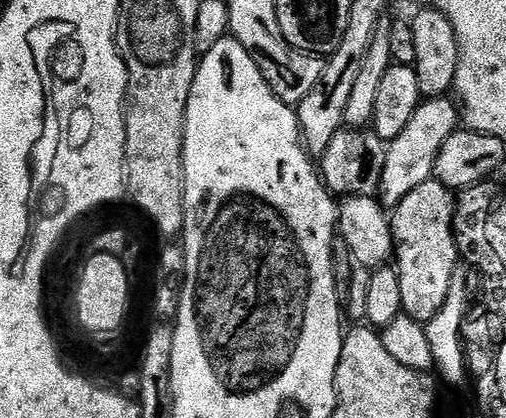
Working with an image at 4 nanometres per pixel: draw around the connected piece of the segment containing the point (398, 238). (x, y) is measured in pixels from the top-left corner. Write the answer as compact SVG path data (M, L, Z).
M430 179L419 183L419 187L415 187L415 191L411 191L411 195L407 195L407 199L403 199L391 211L395 268L399 275L399 292L403 295L401 312L422 323L428 323L439 315L443 303L447 303L447 291L451 291L451 275L459 268L459 248L454 233L456 207L454 190L448 189L439 180Z

